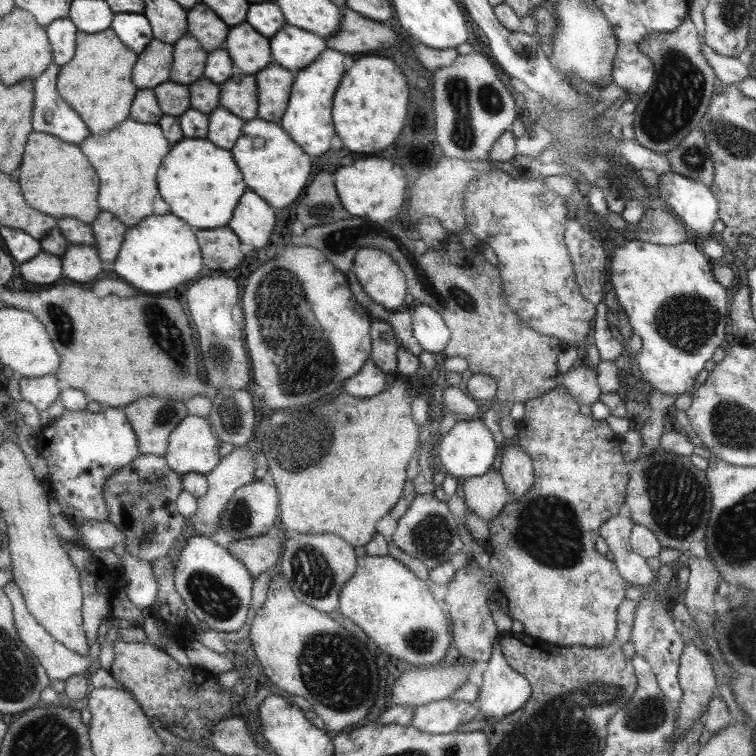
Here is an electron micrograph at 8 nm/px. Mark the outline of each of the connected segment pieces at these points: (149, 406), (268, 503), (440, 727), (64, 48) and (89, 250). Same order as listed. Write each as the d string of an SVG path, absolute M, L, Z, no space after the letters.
M153 396L137 398L123 409L137 436L138 451L157 457L164 457L170 435L178 422L188 415L183 400L163 400Z
M254 480L233 492L219 515L218 530L229 534L229 538L233 538L233 541L258 537L269 531L275 516L277 516L277 490L273 488L273 484L269 486L269 484L263 484L263 480Z
M441 699L424 704L413 709L413 716L409 725L417 727L420 731L427 731L427 734L438 735L453 733L459 725L470 721L474 716L479 717L479 710L467 702L449 702L448 699Z
M69 17L59 18L46 28L52 46L54 47L54 64L63 66L73 57L75 44L75 26Z
M69 244L63 254L63 274L75 282L89 282L99 272L105 272L105 266L98 257L95 246Z

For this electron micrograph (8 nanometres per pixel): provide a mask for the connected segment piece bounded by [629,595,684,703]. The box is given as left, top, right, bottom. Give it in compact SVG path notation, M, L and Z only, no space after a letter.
M647 596L636 606L629 641L634 646L635 654L641 655L651 666L662 695L667 700L677 703L681 698L681 687L677 682L678 662L684 642L682 636L675 631L672 619L670 612L664 607L663 596Z

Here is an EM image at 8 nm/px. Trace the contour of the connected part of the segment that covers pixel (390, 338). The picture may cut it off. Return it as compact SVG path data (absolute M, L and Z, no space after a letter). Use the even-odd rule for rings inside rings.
M380 319L371 321L370 361L383 373L397 371L396 352L400 348L393 329Z

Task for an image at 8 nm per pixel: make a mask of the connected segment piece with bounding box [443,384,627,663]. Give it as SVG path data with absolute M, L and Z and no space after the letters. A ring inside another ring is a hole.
M560 384L543 393L539 398L523 401L522 404L524 412L522 418L516 421L517 435L515 440L519 447L523 448L523 452L526 452L533 460L535 486L517 501L507 502L502 513L490 522L490 538L484 547L485 552L490 556L488 566L481 569L475 564L471 566L467 563L465 568L455 571L453 579L445 586L446 593L443 604L450 623L452 643L458 649L460 656L463 656L461 660L472 663L487 662L490 654L494 652L495 644L500 642L499 637L502 633L499 631L499 626L495 626L495 614L491 614L491 602L495 602L509 618L520 621L523 625L523 632L535 637L540 643L553 643L559 648L575 645L596 648L597 646L606 647L607 644L613 643L615 624L618 624L618 620L615 620L615 612L618 612L617 606L623 602L623 596L625 596L625 582L619 576L614 563L605 559L603 554L597 554L593 548L595 540L600 536L601 529L599 526L619 513L621 504L624 504L623 496L626 496L627 472L625 472L625 464L623 464L621 454L619 454L619 442L615 440L615 434L609 430L605 420L593 418L591 415L581 416L577 410L577 402Z

